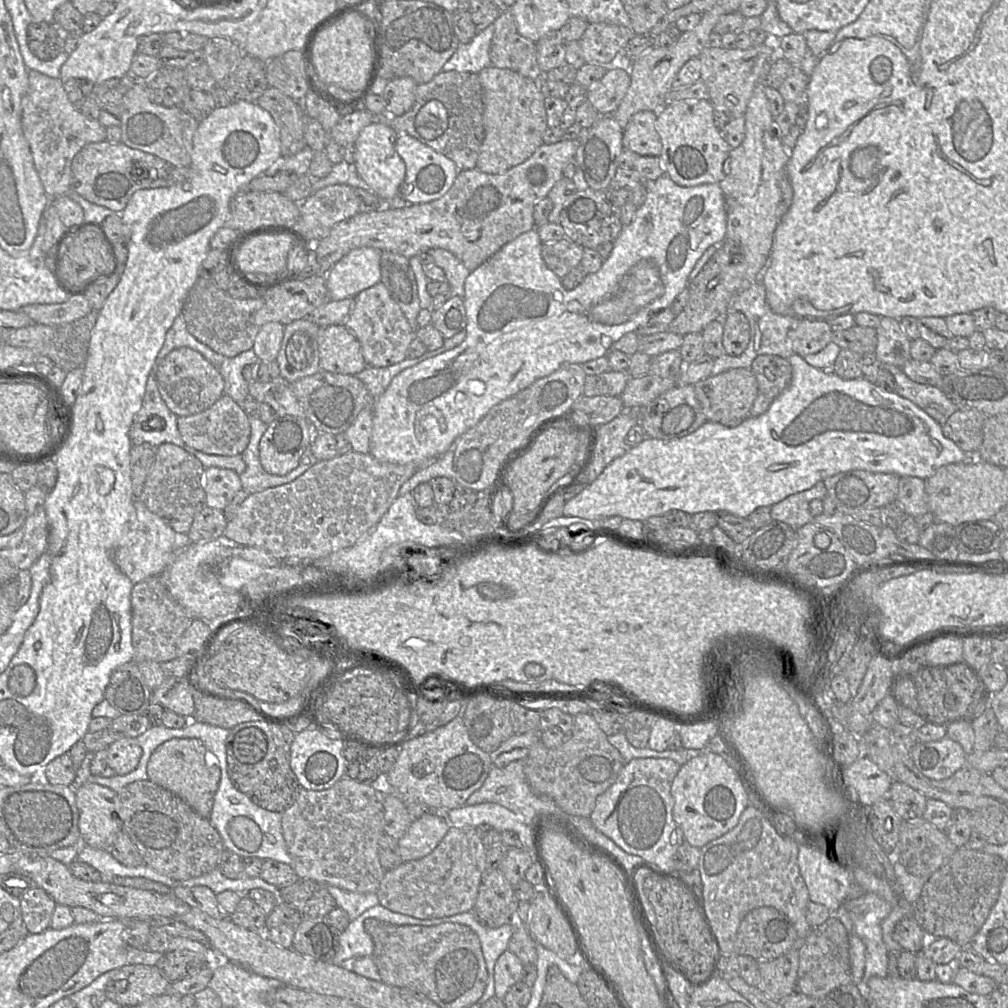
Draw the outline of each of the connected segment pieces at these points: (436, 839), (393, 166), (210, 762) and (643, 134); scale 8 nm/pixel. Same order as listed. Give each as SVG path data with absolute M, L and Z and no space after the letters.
M423 814L413 820L406 834L398 840L399 855L403 862L429 855L447 834L450 824L441 816Z
M372 122L364 127L355 145L355 166L363 185L376 194L385 205L403 204L400 202L400 186L405 179L406 165L396 150L399 133L383 123Z
M172 738L152 753L147 764L148 779L174 793L185 801L198 815L209 819L214 796L220 782L220 767L197 738Z
M657 112L635 113L623 129L623 146L640 156L659 157L662 144L655 127Z

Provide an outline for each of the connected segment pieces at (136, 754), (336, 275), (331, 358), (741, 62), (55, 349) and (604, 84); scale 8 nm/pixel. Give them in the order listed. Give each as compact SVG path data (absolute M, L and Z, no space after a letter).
M123 738L107 748L107 763L116 775L126 775L135 770L142 756L137 738Z
M361 247L343 256L326 274L326 286L332 301L355 298L381 281L382 250Z
M345 325L320 328L317 342L321 371L355 375L368 366L360 342Z
M767 36L764 44L747 50L706 47L702 51L699 56L701 80L709 91L709 101L715 109L726 110L731 117L744 116L756 85L761 80L764 83L772 61L781 57L780 40L775 36Z
M92 309L77 320L56 326L54 335L43 345L39 355L47 356L66 373L84 368L98 312L99 310Z
M615 56L605 75L586 91L586 100L600 116L611 116L630 86L629 68L623 65L619 57Z

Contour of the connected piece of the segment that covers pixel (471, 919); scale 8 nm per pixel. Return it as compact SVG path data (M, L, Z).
M464 912L459 913L452 916L445 916L442 917L443 921L441 923L437 923L436 925L443 924L443 923L458 923L465 926L468 926L471 930L475 932L475 934L478 936L480 944L481 944L481 950L482 954L485 958L485 962L487 965L487 973L488 973L488 979L487 979L487 986L484 991L484 994L480 998L480 1001L477 1003L483 1004L491 997L495 996L495 990L494 990L494 966L498 959L498 957L506 950L508 950L508 942L515 931L515 924L506 924L499 928L488 928L482 926L478 920L476 919L473 912Z

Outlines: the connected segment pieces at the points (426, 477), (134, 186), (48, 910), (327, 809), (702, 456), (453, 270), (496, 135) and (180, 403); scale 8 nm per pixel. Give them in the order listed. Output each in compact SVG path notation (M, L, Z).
M454 446L439 458L421 466L415 474L401 485L398 496L412 492L420 483L429 482L436 477L447 477L454 480L453 458Z
M104 140L88 143L72 160L72 189L92 203L121 213L137 190L173 185L173 167L164 159L131 148L123 142L112 143Z
M34 886L21 896L21 914L25 931L40 934L50 928L56 902L43 889Z
M344 776L331 788L315 791L301 788L295 802L282 813L281 824L292 867L301 879L310 879L356 893L376 893L385 871L378 856L378 840L384 834L385 794L370 785Z
M793 353L788 361L792 366L792 380L789 386L770 403L766 412L757 417L749 416L738 426L731 428L716 422L707 421L696 431L679 439L661 440L646 437L640 444L630 448L623 456L614 459L592 483L567 501L563 508L562 517L597 520L611 516L620 516L623 519L643 522L653 516L662 516L671 510L680 510L690 515L705 511L727 511L736 516L747 518L758 507L772 506L786 497L808 490L817 482L824 481L826 478L840 472L866 470L870 472L893 473L900 477L913 476L926 480L942 466L961 463L971 459L952 440L944 436L942 426L939 423L916 404L895 392L886 391L864 378L842 379L830 370L823 371L809 365L797 353Z
M431 248L427 252L433 258L434 264L444 270L453 296L464 298L465 281L471 271L453 253L446 249Z
M491 65L483 68L479 76L483 88L485 138L476 167L485 173L504 173L524 162L543 144L543 134L548 128L545 97L538 80L530 79L510 69Z
M187 347L174 349L164 357L157 370L157 386L167 407L178 417L202 412L224 394L224 380L219 369Z

